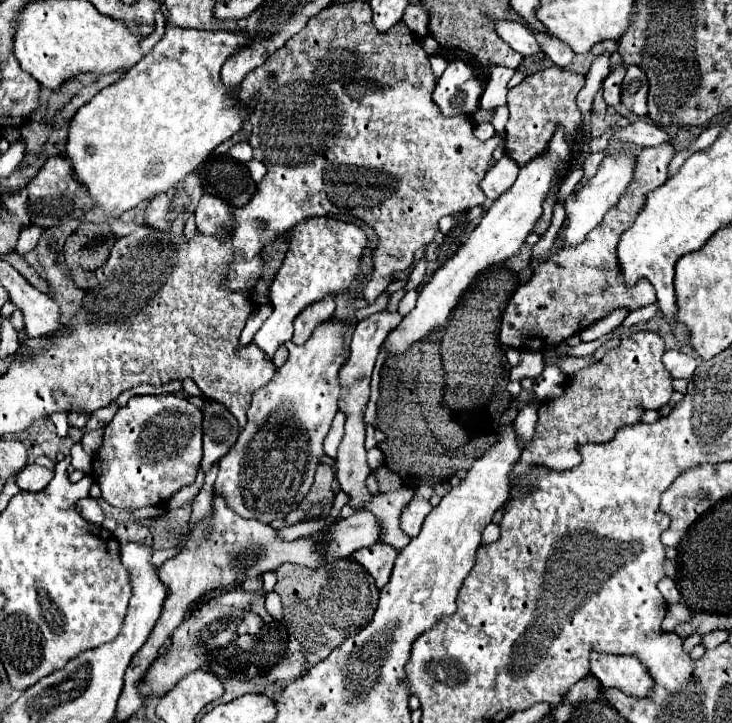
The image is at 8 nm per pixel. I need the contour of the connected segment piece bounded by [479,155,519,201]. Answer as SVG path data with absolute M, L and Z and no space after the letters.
M505 155L503 159L497 161L497 165L493 165L485 173L479 187L487 199L495 201L499 195L503 195L513 185L513 181L517 179L517 173L519 173L519 165L511 157Z

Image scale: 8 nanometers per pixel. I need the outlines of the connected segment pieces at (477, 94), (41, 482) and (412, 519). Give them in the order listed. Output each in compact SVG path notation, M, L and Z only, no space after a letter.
M453 59L439 77L433 99L441 107L443 115L475 115L479 111L483 91L485 83L475 69L463 59Z
M27 465L17 475L17 485L23 491L43 491L54 476L54 472L41 465Z
M415 495L415 497L409 501L409 505L405 507L405 511L401 513L401 529L403 529L409 537L419 535L421 525L423 525L423 521L425 521L425 517L429 515L429 511L431 511L429 501Z

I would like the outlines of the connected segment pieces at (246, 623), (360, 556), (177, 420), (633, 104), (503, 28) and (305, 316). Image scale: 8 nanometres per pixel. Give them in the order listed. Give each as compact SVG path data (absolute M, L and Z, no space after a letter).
M247 611L247 613L243 615L243 619L241 619L241 625L237 627L237 635L247 633L247 629L255 629L255 627L257 627L257 617L259 617L259 615L255 615L253 611Z
M377 543L377 545L371 545L371 547L359 549L351 557L355 561L359 561L375 577L375 585L379 589L383 589L387 585L387 581L389 581L389 575L391 575L397 553L399 553L397 549L391 549L389 545Z
M131 397L105 427L103 443L93 455L91 477L101 487L101 497L121 511L165 505L171 495L195 481L201 463L201 435L203 413L187 397Z
M635 65L627 67L627 75L623 79L623 89L621 89L621 103L639 117L647 115L647 89L649 81L645 73Z
M493 21L493 25L495 25L495 31L499 33L499 37L503 41L507 41L523 57L531 57L541 51L535 37L523 25L513 23L513 21Z
M327 297L319 303L309 305L307 309L303 309L303 313L299 313L299 317L295 319L295 333L293 333L293 343L295 345L303 345L307 341L307 337L315 331L315 327L319 327L319 323L325 323L333 317L335 311L335 299Z

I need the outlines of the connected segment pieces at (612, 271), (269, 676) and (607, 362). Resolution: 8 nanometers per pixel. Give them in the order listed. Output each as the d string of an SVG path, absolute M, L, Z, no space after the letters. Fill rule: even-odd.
M671 143L645 147L639 153L635 181L629 185L621 201L607 213L601 225L595 227L585 237L585 241L575 245L573 249L559 249L551 257L551 261L539 265L533 271L531 279L513 293L503 313L503 325L499 333L501 345L505 349L515 347L545 353L555 349L555 345L559 345L567 337L583 331L597 319L603 319L617 307L635 311L639 307L655 303L655 291L651 289L651 283L639 281L631 289L623 285L623 273L619 273L617 245L619 237L627 231L627 225L631 225L631 221L635 221L635 215L641 213L647 193L667 181L667 167L673 157L675 151Z
M295 653L291 657L287 657L287 661L279 661L279 665L269 669L269 673L265 673L263 677L267 681L295 681L299 675L307 673L309 667L311 665L303 657L303 653Z
M641 331L623 339L621 347L617 351L609 351L599 363L573 375L561 397L541 403L535 435L523 449L519 463L511 473L511 483L515 483L519 475L527 473L529 465L545 465L553 469L573 467L579 463L579 453L575 449L577 443L611 441L621 427L635 425L645 409L661 409L667 405L673 395L673 387L671 375L661 363L663 353L663 339L657 333ZM583 403L591 405L583 411Z

